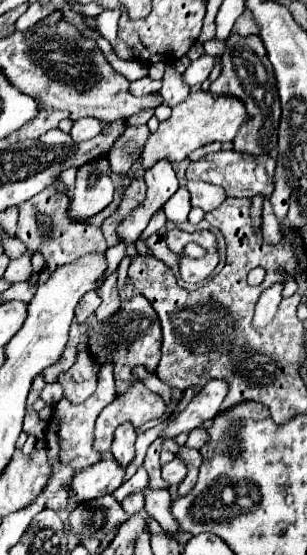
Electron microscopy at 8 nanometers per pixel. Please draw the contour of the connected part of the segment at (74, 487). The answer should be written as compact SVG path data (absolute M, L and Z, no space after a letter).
M113 457L103 459L101 463L95 463L91 467L77 469L69 485L69 505L77 507L97 497L111 495L117 487L121 487L123 475L125 469L117 467L117 461Z

